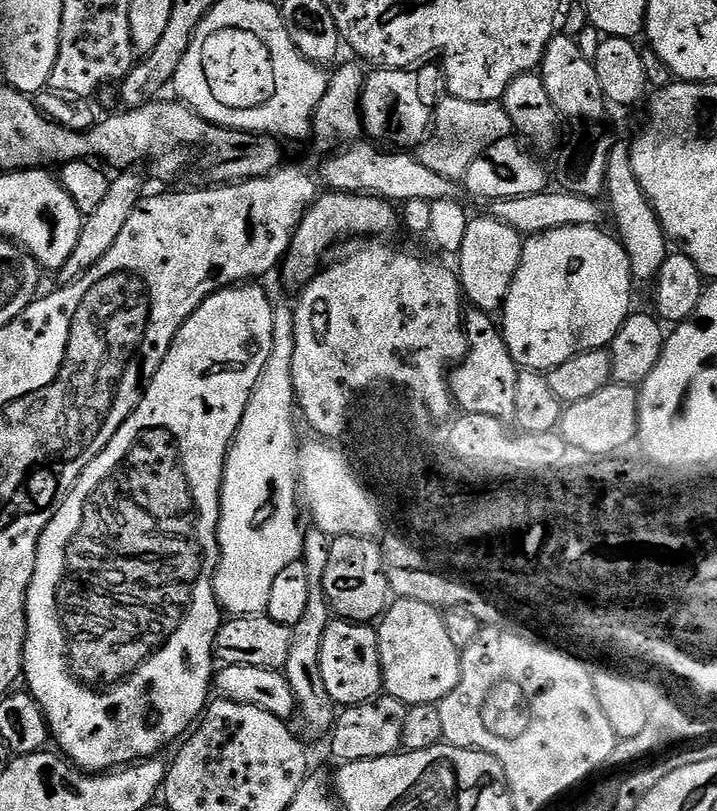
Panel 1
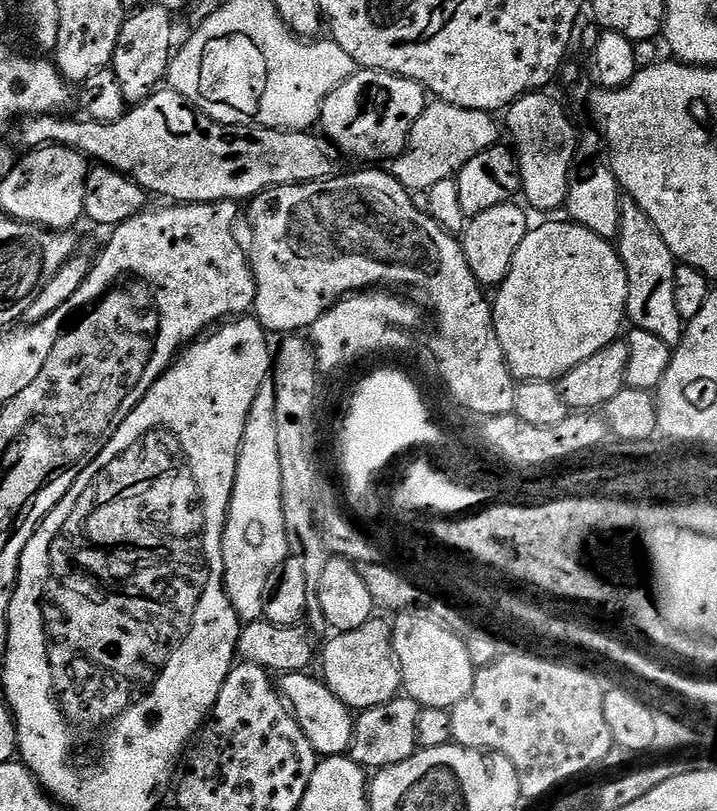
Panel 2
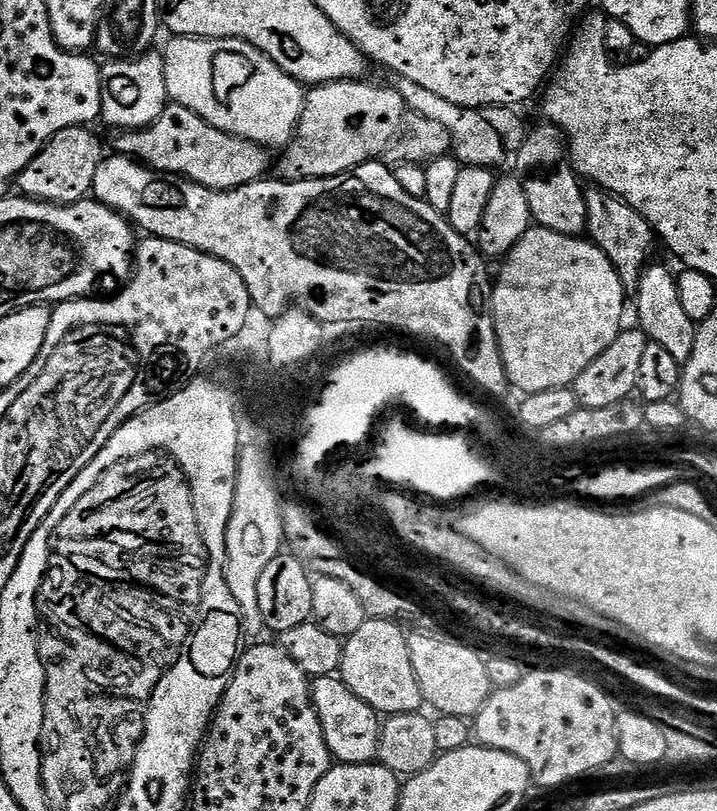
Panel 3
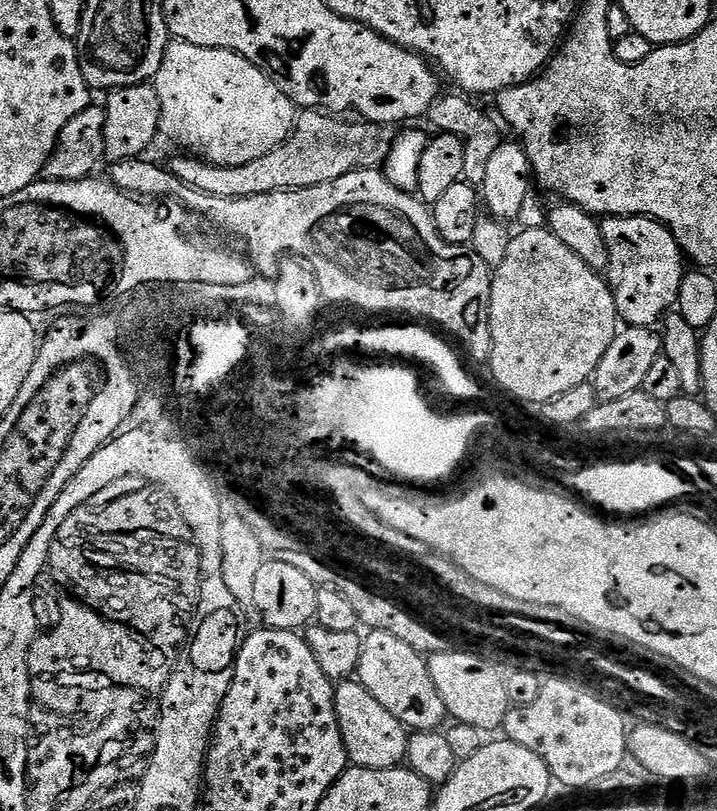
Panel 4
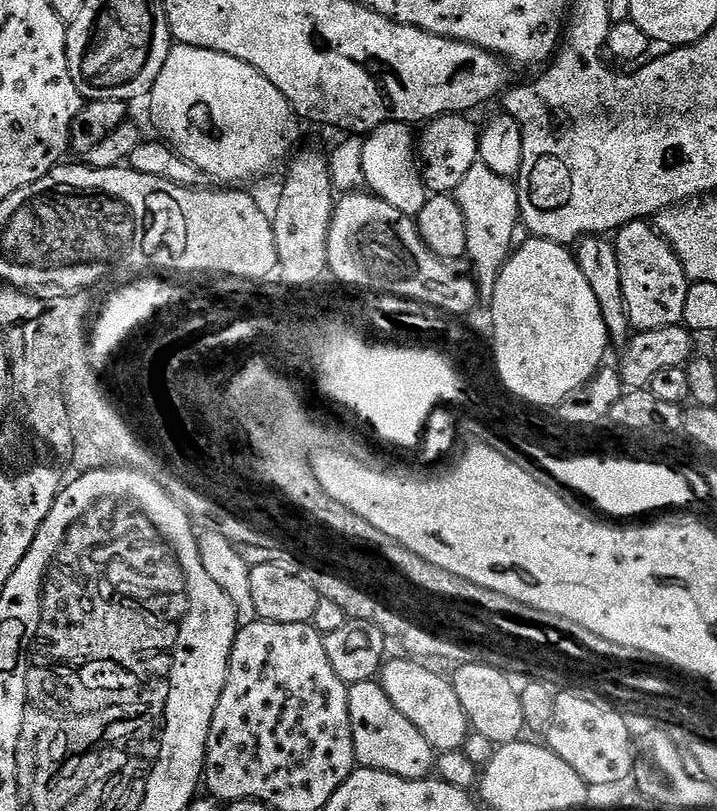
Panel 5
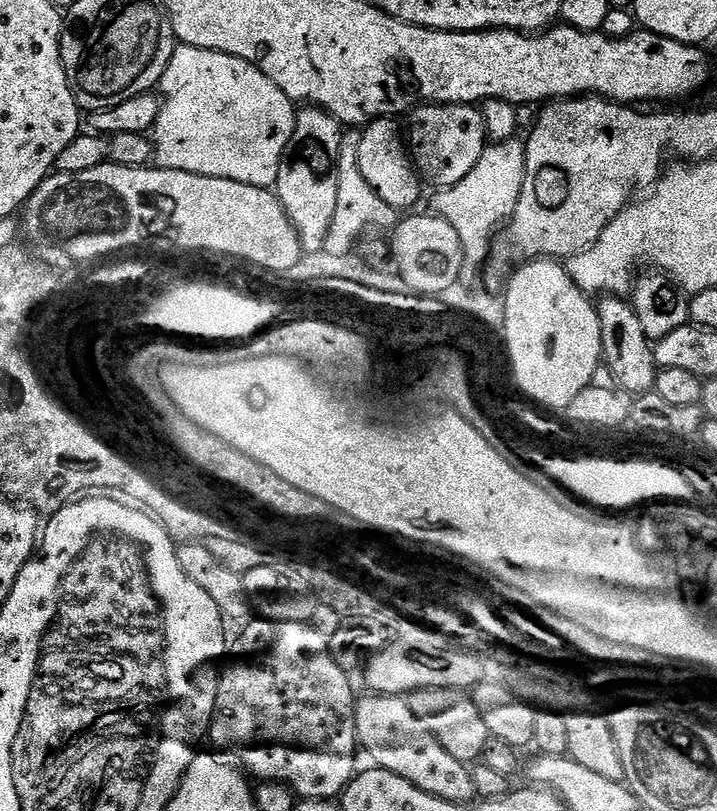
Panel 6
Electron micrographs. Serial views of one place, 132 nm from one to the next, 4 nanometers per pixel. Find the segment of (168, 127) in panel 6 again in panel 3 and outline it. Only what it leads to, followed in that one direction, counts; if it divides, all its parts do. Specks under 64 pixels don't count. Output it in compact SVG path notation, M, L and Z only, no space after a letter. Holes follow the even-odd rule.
M178 36L169 39L168 49L163 49L164 69L166 70L166 90L168 91L169 101L173 104L181 104L190 110L194 110L203 120L210 122L210 126L214 126L218 130L222 130L231 136L238 138L246 138L255 144L263 144L269 150L283 149L292 140L292 133L296 131L296 127L300 124L300 115L304 109L304 97L306 95L305 85L299 80L295 80L290 74L286 74L283 70L273 62L269 56L262 54L254 46L250 46L244 40L199 40L193 36Z

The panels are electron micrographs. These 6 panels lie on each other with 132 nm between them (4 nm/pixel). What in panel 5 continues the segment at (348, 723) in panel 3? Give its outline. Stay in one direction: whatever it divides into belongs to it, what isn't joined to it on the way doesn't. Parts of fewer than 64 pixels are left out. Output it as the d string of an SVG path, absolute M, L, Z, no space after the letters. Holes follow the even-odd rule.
M367 680L348 689L348 710L353 730L355 763L361 768L398 774L407 780L427 780L434 772L434 750L414 722L402 715L402 710L390 702L379 683Z

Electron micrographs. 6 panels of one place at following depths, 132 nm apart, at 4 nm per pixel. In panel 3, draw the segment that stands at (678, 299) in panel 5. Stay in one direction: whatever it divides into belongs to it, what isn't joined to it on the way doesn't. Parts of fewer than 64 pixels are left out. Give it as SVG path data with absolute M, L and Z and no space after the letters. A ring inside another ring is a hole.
M589 187L585 191L584 201L588 215L587 235L592 243L603 250L606 258L610 258L625 289L635 289L641 274L653 259L652 243L657 243L658 240L655 231L648 225L646 218L638 214L638 210L634 210L627 202L619 200L617 196L613 196L611 192L606 192L602 188Z

